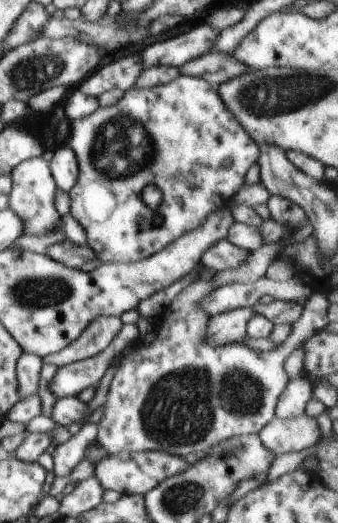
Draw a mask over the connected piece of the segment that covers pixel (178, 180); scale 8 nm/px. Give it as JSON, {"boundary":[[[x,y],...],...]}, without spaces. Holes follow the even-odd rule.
{"boundary":[[[179,75],[176,79],[170,80],[161,86],[142,88],[139,90],[136,90],[135,87],[131,88],[113,106],[99,106],[88,117],[70,122],[70,135],[68,141],[66,141],[66,145],[72,148],[79,163],[77,182],[69,191],[69,212],[83,227],[86,233],[87,244],[96,252],[97,259],[102,264],[110,262],[116,262],[117,264],[132,263],[149,258],[151,255],[168,247],[168,245],[181,235],[200,227],[211,213],[218,211],[218,209],[221,210],[233,199],[239,189],[244,185],[246,172],[254,163],[257,163],[260,155],[260,145],[244,131],[240,122],[232,115],[232,111],[222,101],[217,89],[201,77],[184,75]],[[150,183],[156,183],[164,191],[164,201],[154,211],[146,207],[145,203],[140,199],[142,189],[146,185],[150,185]],[[140,219],[147,221],[148,225],[145,229],[140,229],[140,225],[138,225]]]}

